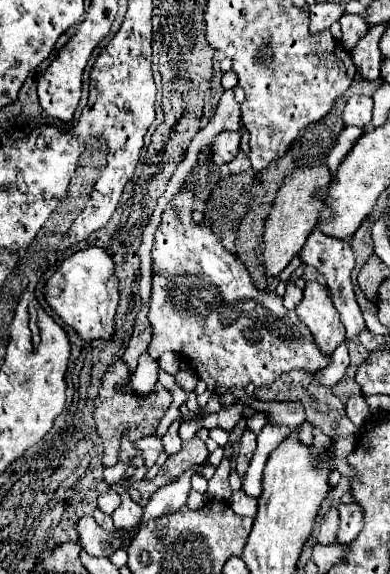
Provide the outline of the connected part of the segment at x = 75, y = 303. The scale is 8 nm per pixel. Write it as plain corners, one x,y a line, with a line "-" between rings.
86,247
72,255
68,255
62,265
54,271
54,275
48,279
48,283
42,289
48,305
52,311
68,325
72,327
84,341
88,339
108,339
114,333
114,313
118,307
118,279
114,275
114,261
108,257
108,253
100,247

